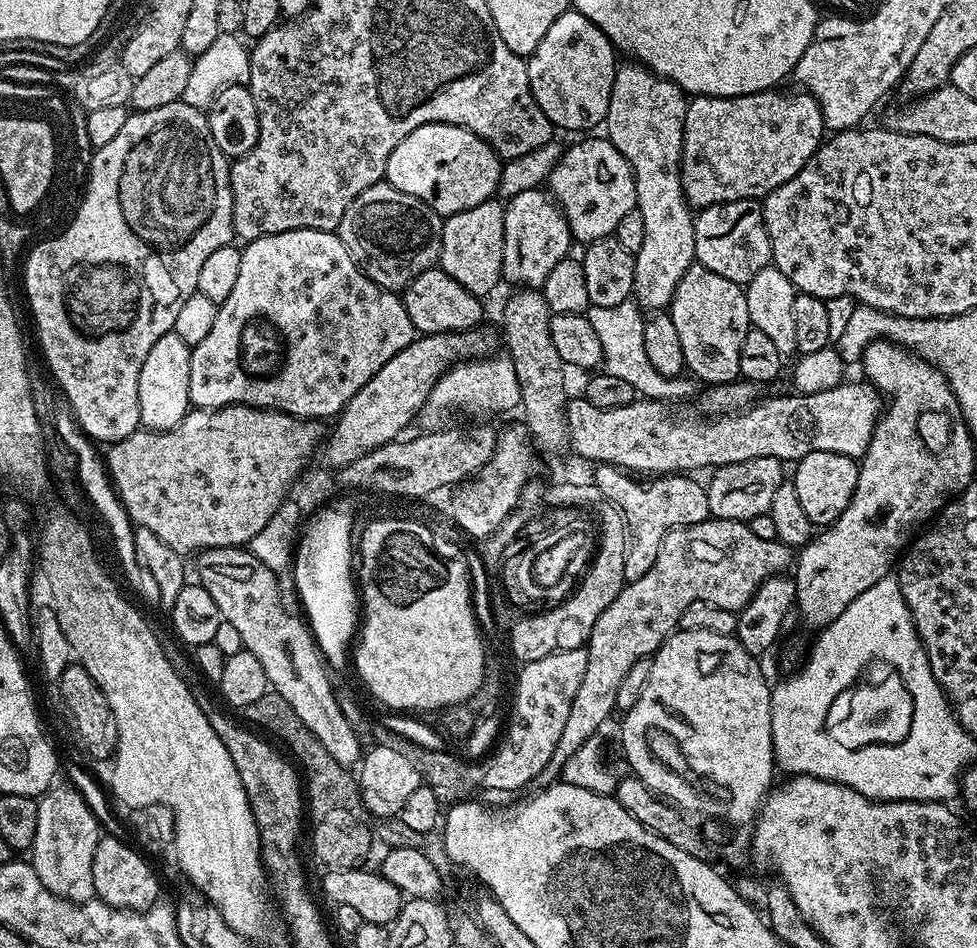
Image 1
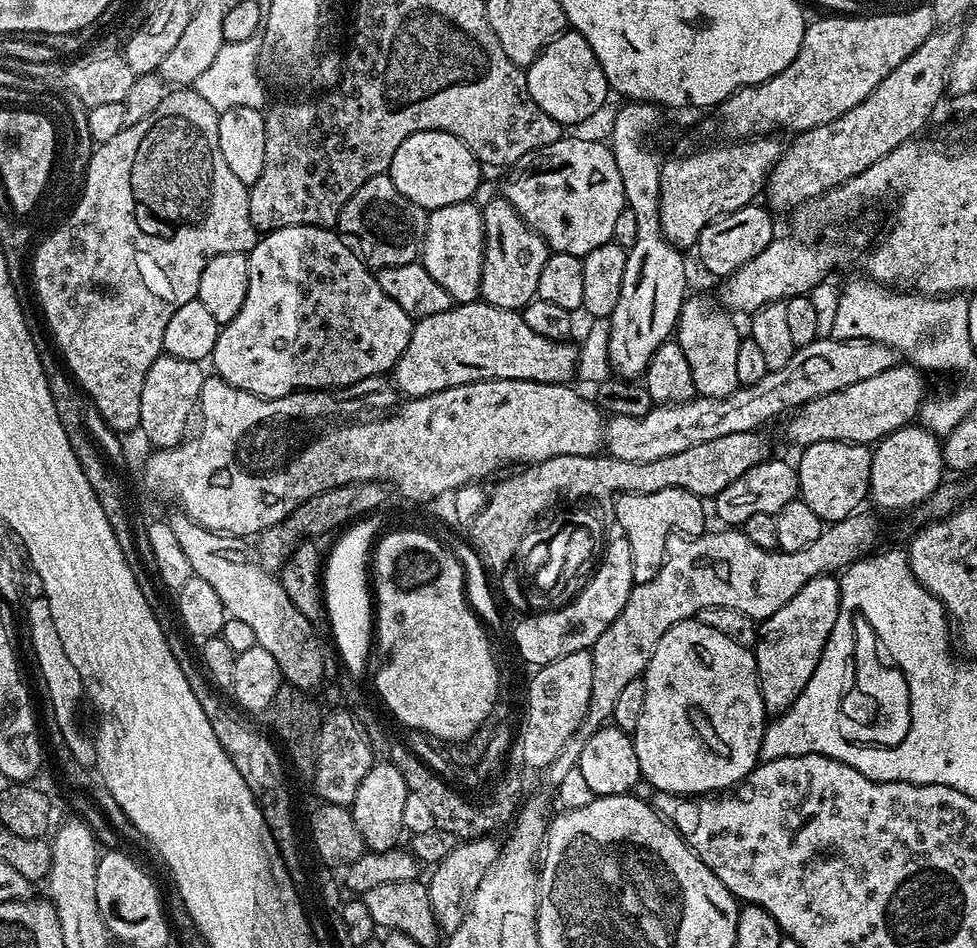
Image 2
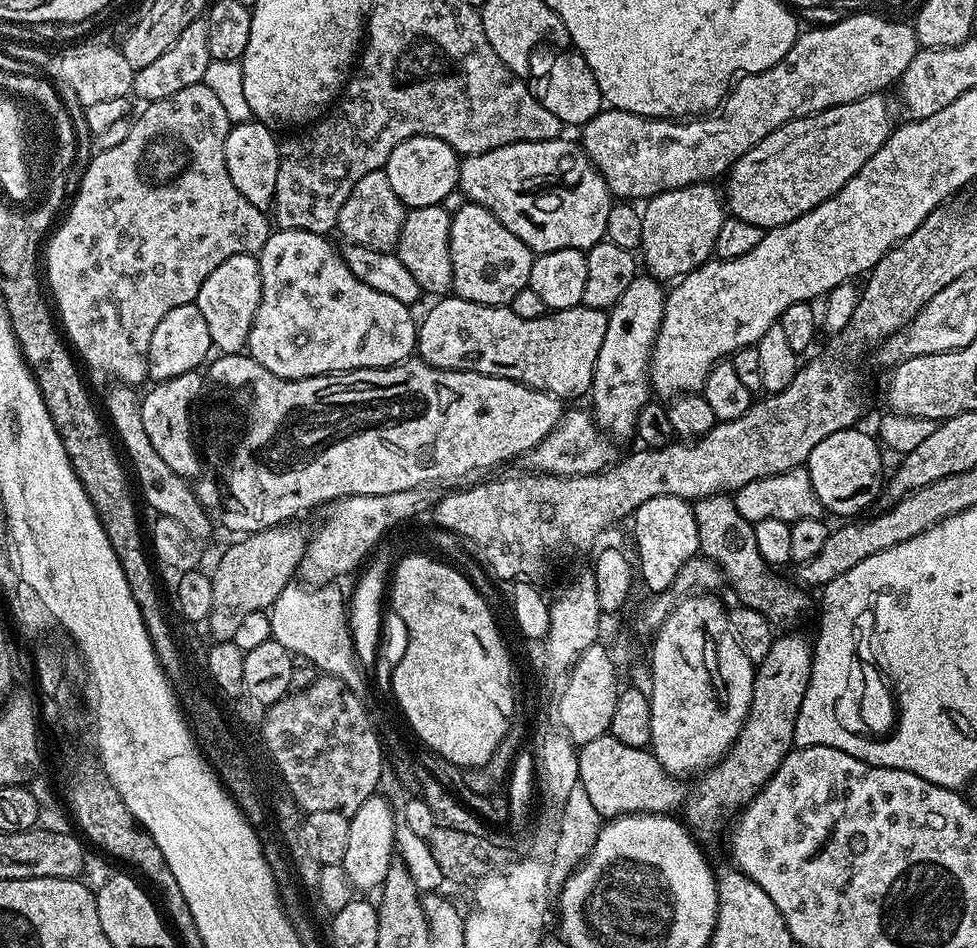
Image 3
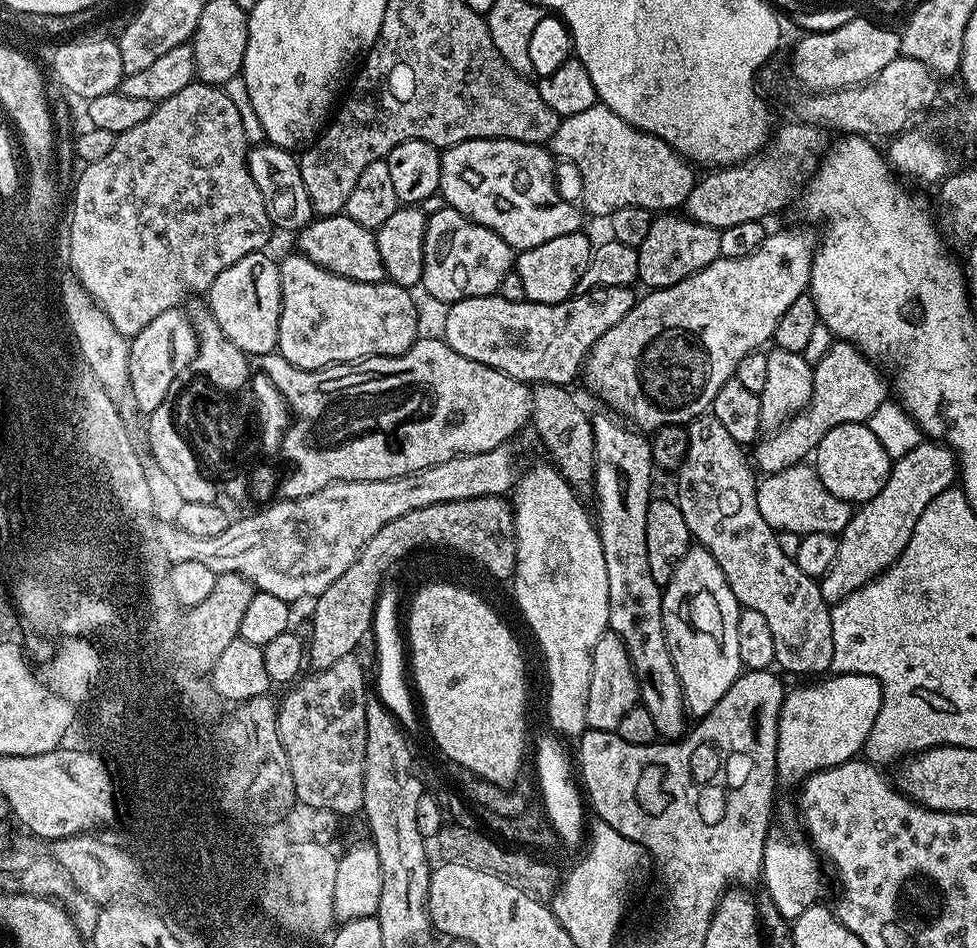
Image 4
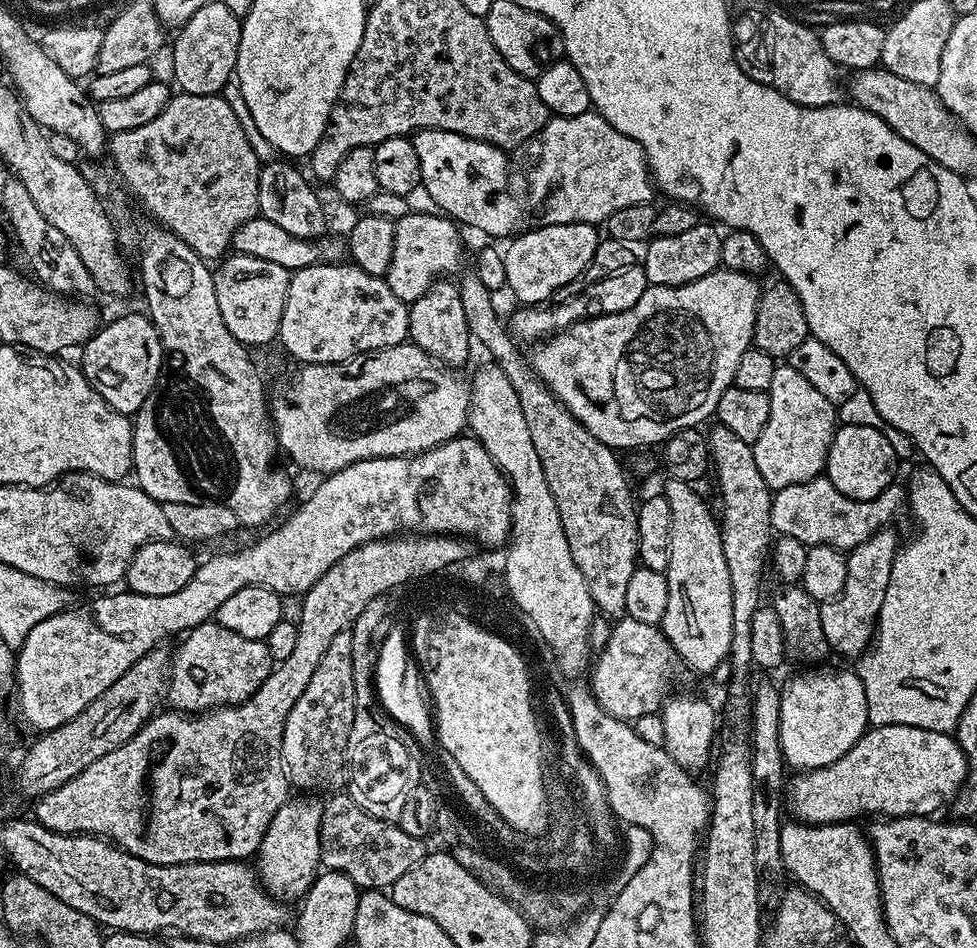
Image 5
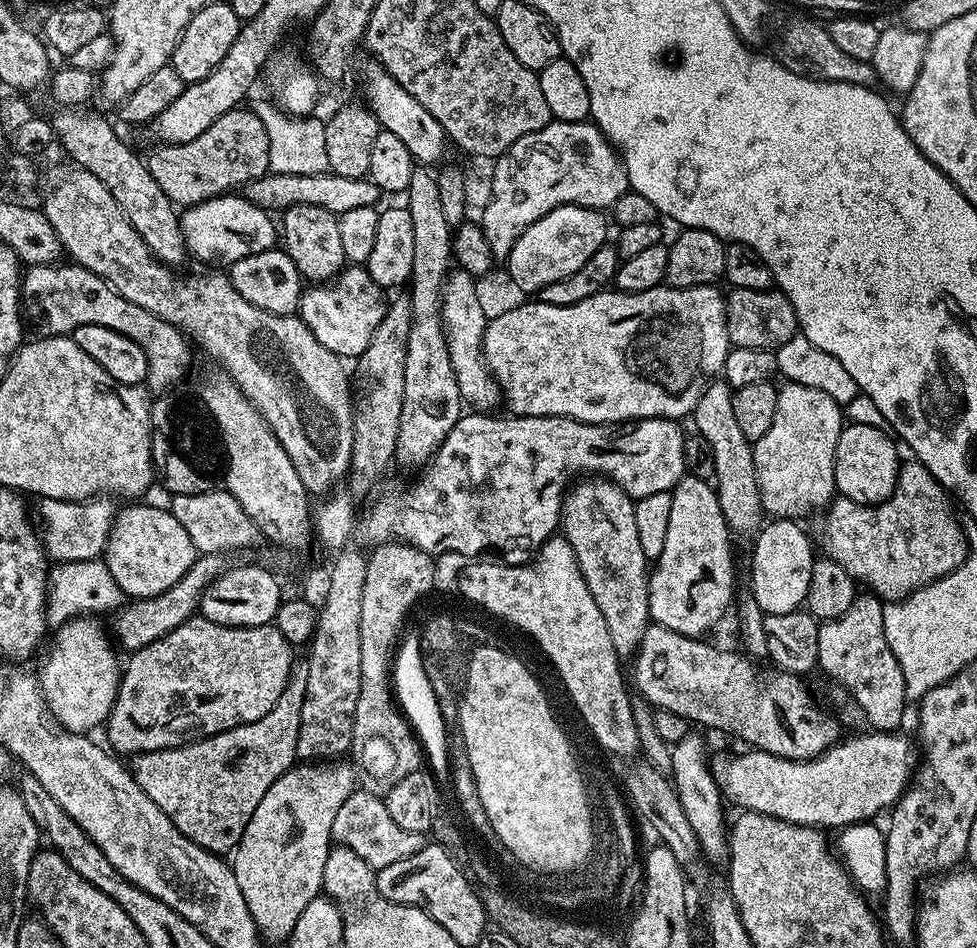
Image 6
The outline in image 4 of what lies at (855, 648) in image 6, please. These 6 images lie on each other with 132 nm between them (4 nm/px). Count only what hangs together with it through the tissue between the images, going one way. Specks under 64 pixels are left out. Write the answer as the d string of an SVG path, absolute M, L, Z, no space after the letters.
M923 442L913 449L897 455L892 462L892 469L878 494L853 511L852 518L844 531L839 533L838 558L834 566L819 581L822 598L829 606L845 600L850 593L864 584L875 580L887 570L906 550L922 510L938 498L946 489L953 487L958 480L958 456L943 442Z

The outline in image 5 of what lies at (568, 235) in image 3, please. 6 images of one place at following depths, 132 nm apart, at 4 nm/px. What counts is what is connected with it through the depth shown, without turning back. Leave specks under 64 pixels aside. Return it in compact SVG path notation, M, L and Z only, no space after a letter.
M421 128L411 142L418 154L423 191L428 191L443 215L465 229L477 228L488 236L511 237L521 231L520 204L508 189L510 160L504 157L505 149L437 128Z

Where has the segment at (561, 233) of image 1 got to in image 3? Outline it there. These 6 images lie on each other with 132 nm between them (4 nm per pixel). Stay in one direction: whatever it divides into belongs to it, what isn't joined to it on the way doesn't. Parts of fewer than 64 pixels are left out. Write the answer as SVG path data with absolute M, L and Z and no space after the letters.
M468 202L457 212L451 213L452 225L450 226L450 266L452 267L452 292L463 300L478 302L479 304L495 304L497 306L511 305L514 294L518 290L528 287L530 270L534 253L526 247L488 208L480 204Z

